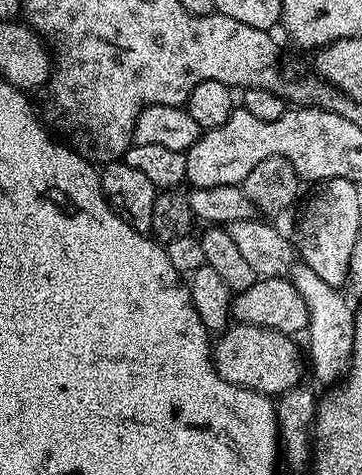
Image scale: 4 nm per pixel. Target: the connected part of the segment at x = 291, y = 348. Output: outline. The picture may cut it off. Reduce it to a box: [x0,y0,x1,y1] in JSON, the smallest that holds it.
[212,322,307,397]

